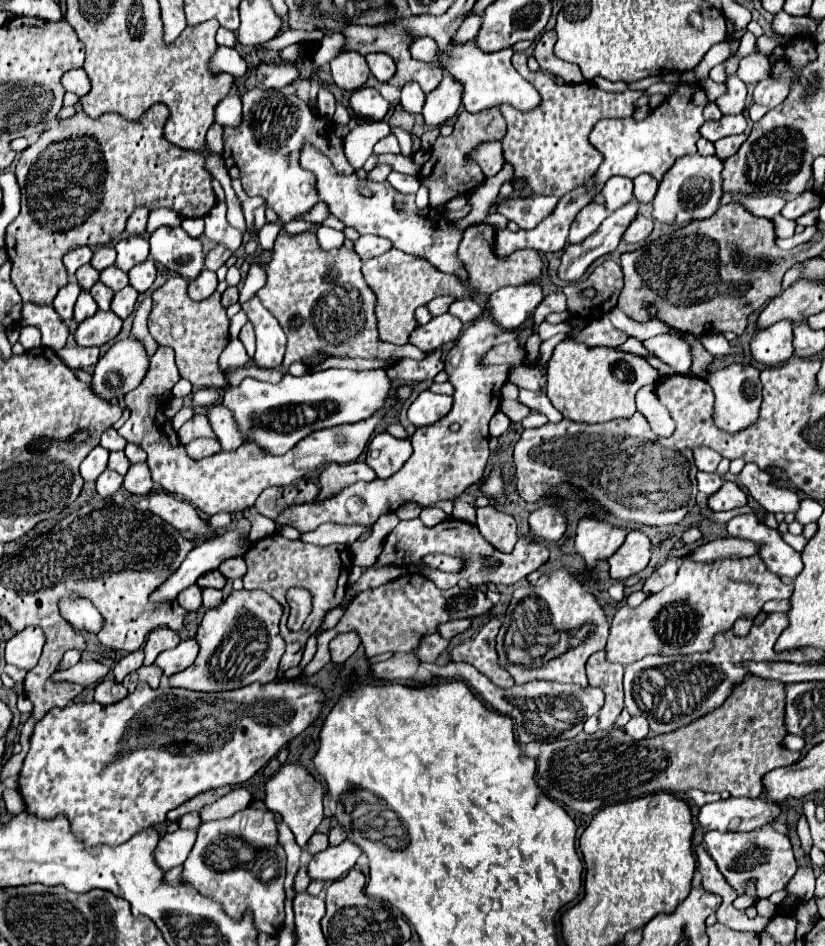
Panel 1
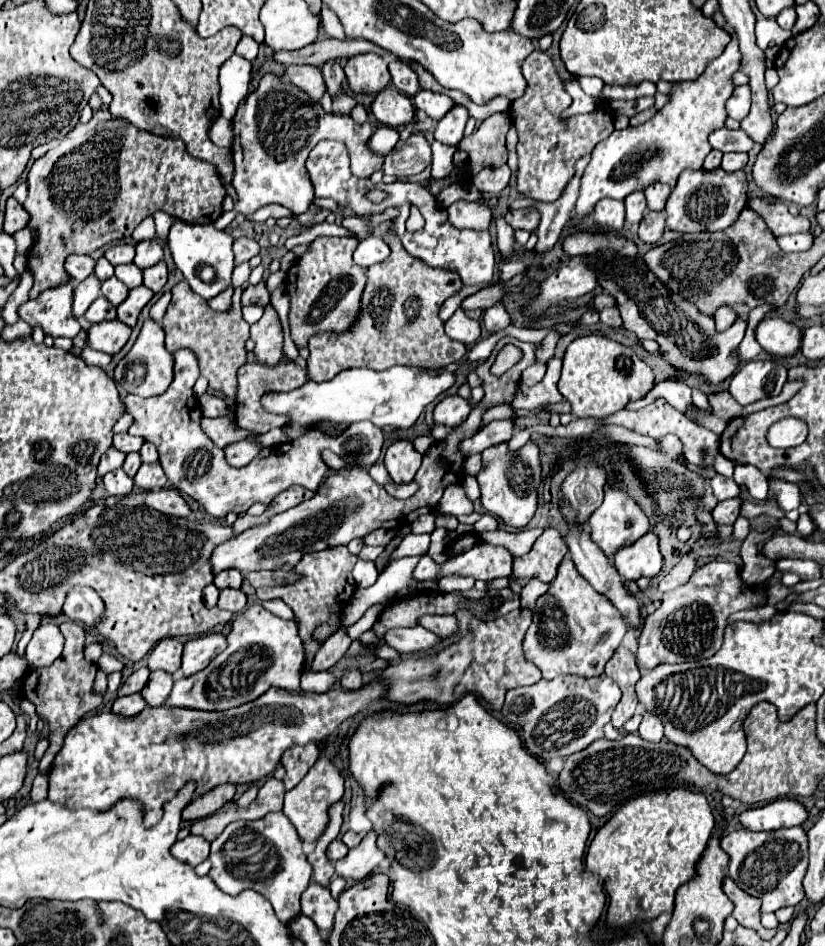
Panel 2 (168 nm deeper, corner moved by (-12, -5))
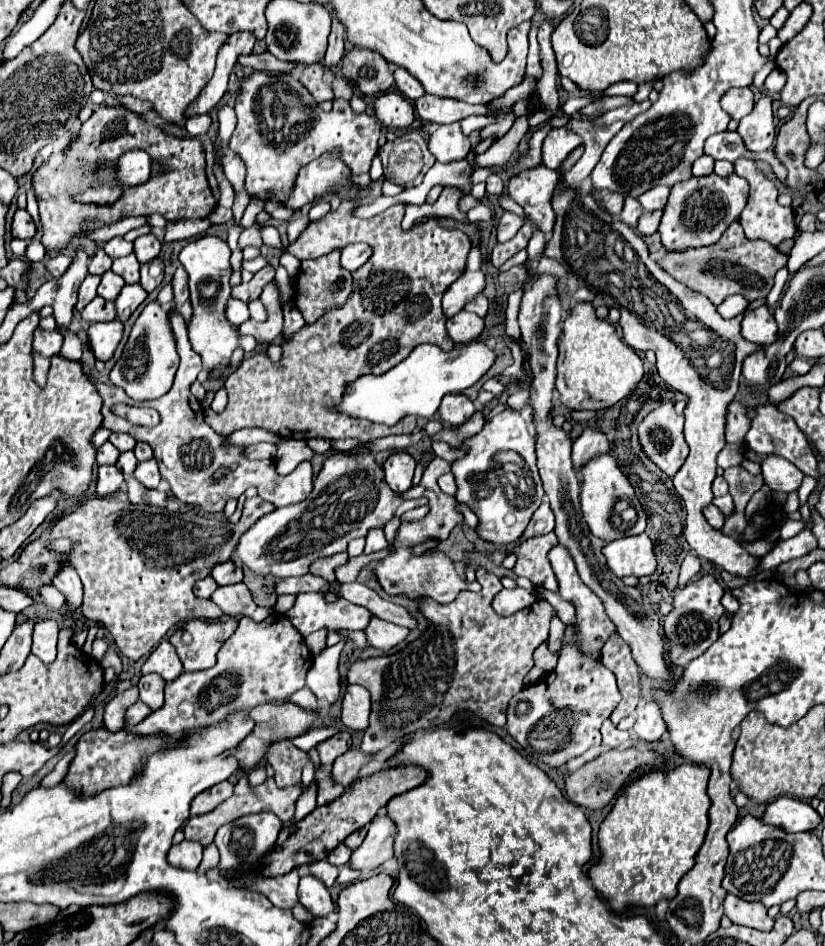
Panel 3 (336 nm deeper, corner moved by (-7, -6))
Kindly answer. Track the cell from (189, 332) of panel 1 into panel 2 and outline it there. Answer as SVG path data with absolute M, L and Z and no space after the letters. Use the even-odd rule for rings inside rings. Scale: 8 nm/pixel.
M180 282L172 288L172 302L162 320L162 328L166 332L166 350L176 352L180 348L188 348L196 354L200 376L204 376L214 392L224 394L228 400L236 400L236 370L246 364L246 348L244 342L250 338L250 325L243 319L241 295L242 287L234 288L232 309L228 312L214 312L204 298L200 298L186 282Z

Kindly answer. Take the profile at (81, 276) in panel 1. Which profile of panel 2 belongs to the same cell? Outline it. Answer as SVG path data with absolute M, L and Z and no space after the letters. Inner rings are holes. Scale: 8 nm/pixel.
M102 256L98 262L96 262L96 270L94 270L94 274L96 274L96 278L98 280L108 280L108 278L112 278L114 276L114 266Z

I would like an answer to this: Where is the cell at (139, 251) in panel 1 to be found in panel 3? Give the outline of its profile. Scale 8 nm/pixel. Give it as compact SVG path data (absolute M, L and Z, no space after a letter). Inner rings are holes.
M153 233L149 235L141 235L135 239L135 255L141 263L149 263L151 259L155 259L161 251L161 243L157 241L157 237Z

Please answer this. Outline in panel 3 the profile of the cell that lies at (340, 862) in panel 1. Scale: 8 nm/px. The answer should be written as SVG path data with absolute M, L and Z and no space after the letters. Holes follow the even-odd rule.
M383 813L375 821L371 821L367 837L361 847L357 847L351 855L351 867L359 871L377 869L381 863L393 857L393 839L397 835L395 823Z

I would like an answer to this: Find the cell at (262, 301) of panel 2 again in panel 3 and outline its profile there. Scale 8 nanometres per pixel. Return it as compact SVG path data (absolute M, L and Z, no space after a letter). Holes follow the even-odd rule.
M265 265L249 283L241 283L241 285L233 287L233 297L239 299L239 301L245 301L245 303L255 301L255 299L261 295L263 287L265 287L273 277L275 277L275 269L273 269L271 265Z

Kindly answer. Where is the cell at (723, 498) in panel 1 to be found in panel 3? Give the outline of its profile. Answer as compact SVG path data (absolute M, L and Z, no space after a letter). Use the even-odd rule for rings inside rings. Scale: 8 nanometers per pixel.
M709 505L709 507L703 509L703 517L707 519L707 523L709 523L713 529L721 529L723 523L725 523L725 515L723 515L719 509L715 509L713 505Z

